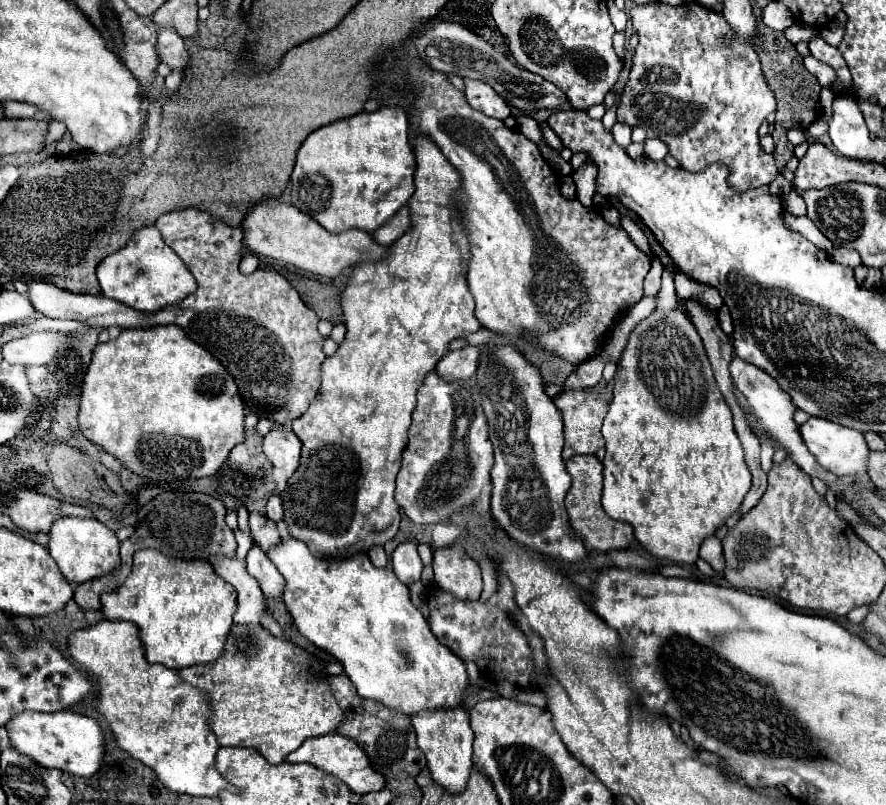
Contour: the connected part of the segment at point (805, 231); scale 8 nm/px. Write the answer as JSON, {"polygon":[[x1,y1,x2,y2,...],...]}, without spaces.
{"polygon":[[782,213,782,219,784,219,784,223,786,223,786,227,790,229,790,231,796,231,796,233,800,233,800,235,804,235,810,243,814,243,818,249,822,249,822,251,826,251,826,253,830,253,830,249,834,249,834,245,818,231,818,227,810,221,810,219,806,219,806,217,794,217,794,215,790,215,790,213]]}

